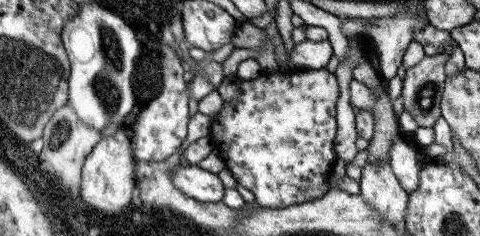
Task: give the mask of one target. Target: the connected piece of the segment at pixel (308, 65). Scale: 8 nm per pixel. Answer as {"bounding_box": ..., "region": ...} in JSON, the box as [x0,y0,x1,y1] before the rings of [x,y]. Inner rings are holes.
{"bounding_box":[291,38,333,70],"region":[[[305,38],[305,41],[293,46],[291,59],[296,70],[325,70],[331,55],[333,47],[329,40],[311,41]]]}

